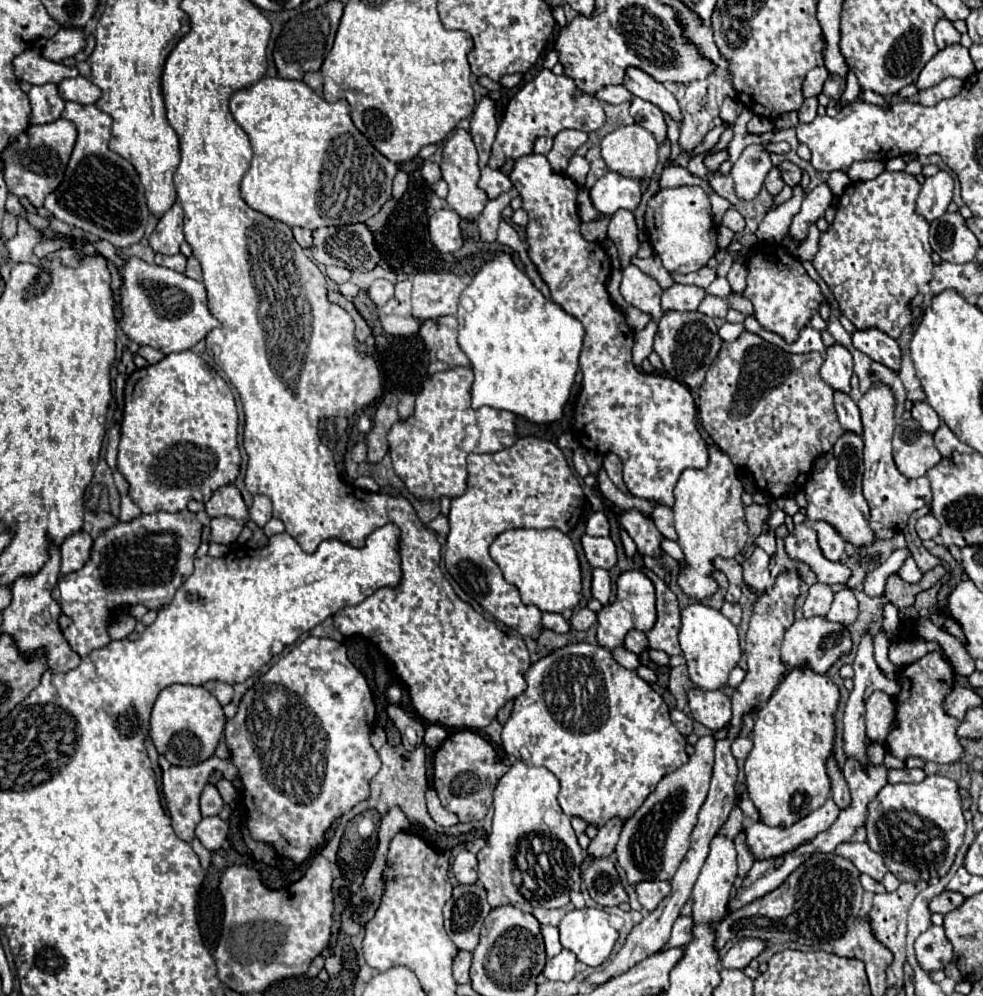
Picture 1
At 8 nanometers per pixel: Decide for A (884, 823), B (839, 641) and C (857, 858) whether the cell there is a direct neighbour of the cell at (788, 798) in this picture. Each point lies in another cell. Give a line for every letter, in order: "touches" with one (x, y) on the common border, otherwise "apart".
A: apart
B: touches (809, 666)
C: apart

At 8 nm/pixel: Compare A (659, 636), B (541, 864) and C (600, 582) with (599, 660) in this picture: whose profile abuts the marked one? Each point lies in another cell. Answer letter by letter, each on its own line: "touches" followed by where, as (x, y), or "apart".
A: apart
B: touches (555, 778)
C: apart

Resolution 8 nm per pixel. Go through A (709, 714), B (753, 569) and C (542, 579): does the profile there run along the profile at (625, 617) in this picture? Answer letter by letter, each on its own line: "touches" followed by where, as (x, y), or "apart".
A: apart
B: apart
C: apart

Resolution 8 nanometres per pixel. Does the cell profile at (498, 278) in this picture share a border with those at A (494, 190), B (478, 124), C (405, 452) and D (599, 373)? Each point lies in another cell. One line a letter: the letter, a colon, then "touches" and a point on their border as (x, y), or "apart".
A: apart
B: apart
C: touches (485, 405)
D: touches (579, 322)

